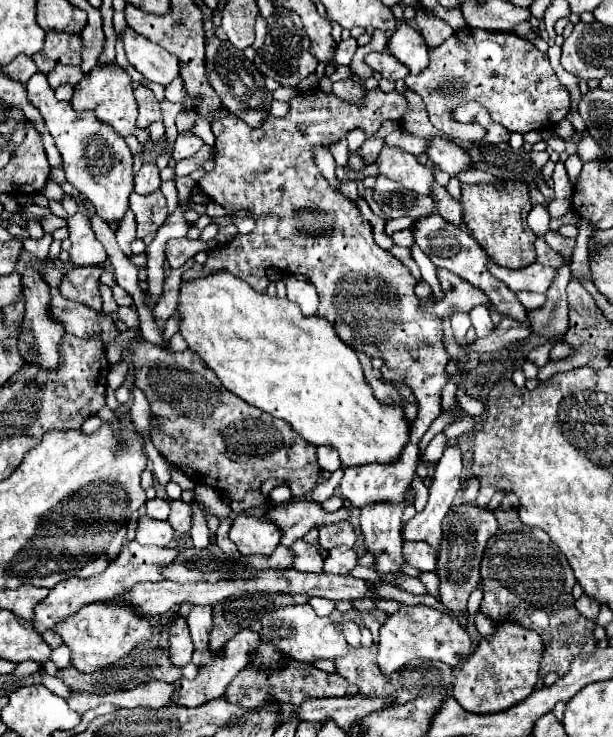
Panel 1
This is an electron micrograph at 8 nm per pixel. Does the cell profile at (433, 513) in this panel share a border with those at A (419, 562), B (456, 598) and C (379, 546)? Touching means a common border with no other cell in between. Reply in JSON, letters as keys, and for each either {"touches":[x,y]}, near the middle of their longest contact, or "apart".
{"A":{"touches":[423,541]},"B":{"touches":[441,526]},"C":{"touches":[400,534]}}

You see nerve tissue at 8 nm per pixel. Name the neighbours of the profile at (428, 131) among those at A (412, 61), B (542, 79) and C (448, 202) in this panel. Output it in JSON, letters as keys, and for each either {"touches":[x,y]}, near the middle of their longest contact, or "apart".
{"A":"apart","B":{"touches":[425,108]},"C":"apart"}

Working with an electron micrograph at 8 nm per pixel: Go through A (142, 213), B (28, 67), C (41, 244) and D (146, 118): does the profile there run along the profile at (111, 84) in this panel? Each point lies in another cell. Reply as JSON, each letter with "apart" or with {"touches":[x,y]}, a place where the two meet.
{"A":"apart","B":"apart","C":"apart","D":{"touches":[138,112]}}

